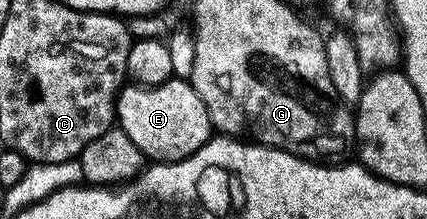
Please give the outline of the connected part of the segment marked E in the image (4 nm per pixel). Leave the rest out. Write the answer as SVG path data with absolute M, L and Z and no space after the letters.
M171 78L153 86L123 87L118 94L116 124L150 162L183 160L212 139L208 110L186 78Z

